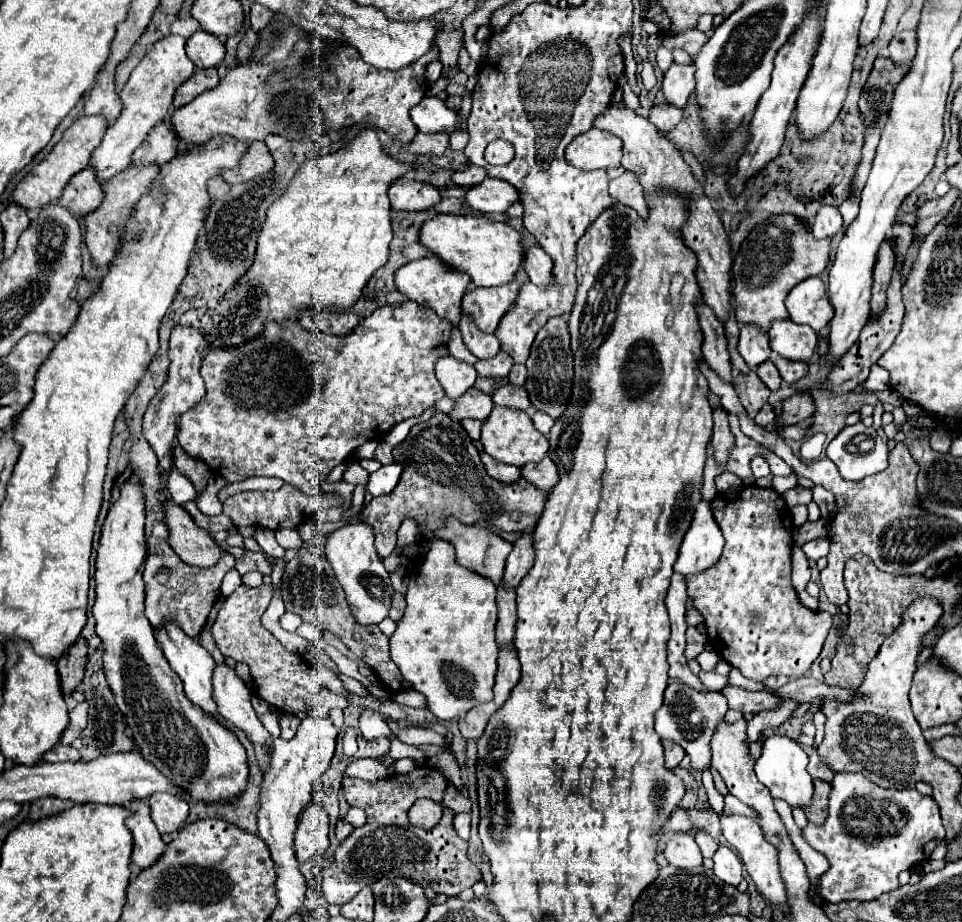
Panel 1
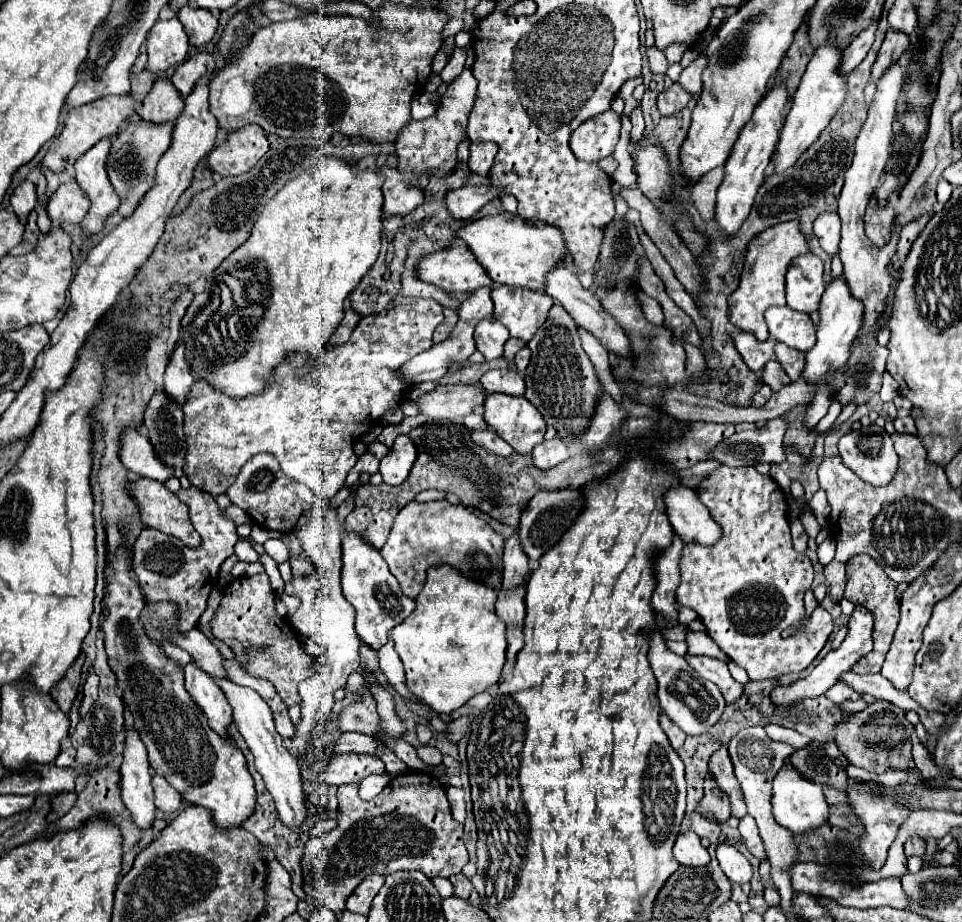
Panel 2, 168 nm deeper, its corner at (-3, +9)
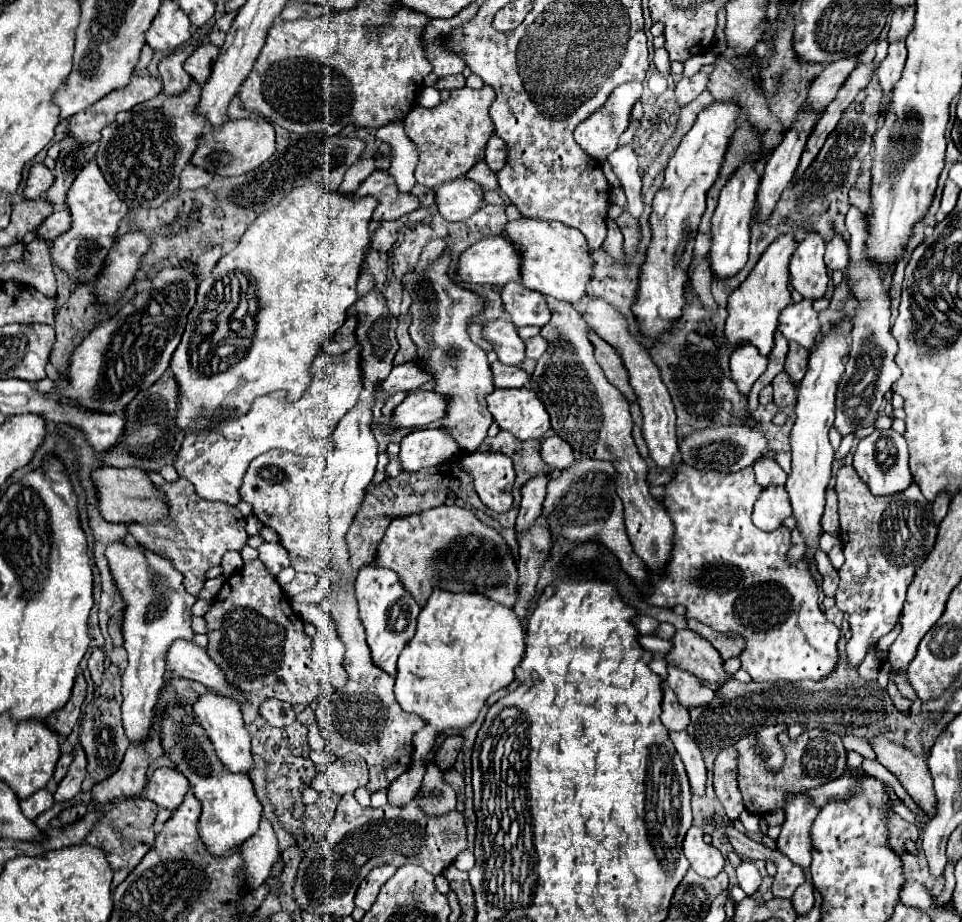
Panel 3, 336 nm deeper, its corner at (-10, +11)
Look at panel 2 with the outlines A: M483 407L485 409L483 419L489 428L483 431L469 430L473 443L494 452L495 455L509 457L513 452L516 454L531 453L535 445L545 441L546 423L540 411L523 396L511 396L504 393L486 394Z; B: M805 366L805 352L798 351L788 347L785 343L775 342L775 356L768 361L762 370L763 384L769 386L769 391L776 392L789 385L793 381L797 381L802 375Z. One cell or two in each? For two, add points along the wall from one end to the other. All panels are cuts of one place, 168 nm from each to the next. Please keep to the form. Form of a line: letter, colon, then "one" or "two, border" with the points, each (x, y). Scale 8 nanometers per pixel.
A: two, border (489, 428), (502, 439), (513, 451)
B: two, border (774, 357), (782, 369), (791, 381)

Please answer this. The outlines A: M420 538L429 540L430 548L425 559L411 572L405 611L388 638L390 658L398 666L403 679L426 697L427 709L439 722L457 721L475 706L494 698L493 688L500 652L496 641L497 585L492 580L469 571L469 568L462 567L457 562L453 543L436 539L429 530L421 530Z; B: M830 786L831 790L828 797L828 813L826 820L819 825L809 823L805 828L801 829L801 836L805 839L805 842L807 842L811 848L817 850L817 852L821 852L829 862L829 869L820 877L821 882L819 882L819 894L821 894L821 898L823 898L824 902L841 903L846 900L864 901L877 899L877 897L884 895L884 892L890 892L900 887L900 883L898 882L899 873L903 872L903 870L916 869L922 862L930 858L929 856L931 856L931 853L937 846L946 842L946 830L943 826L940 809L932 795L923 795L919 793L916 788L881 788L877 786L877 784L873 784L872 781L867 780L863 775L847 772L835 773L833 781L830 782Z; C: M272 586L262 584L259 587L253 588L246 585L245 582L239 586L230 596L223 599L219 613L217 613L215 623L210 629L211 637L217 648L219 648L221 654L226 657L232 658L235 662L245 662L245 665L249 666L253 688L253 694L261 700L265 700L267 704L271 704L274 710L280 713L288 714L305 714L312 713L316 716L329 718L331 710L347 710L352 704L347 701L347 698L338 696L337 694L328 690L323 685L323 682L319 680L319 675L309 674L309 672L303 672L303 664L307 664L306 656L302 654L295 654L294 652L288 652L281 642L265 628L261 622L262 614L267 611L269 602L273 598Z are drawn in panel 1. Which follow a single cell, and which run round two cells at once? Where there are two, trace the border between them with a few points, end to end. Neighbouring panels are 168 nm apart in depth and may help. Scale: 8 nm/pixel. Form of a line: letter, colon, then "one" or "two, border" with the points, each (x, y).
A: one
B: one
C: one

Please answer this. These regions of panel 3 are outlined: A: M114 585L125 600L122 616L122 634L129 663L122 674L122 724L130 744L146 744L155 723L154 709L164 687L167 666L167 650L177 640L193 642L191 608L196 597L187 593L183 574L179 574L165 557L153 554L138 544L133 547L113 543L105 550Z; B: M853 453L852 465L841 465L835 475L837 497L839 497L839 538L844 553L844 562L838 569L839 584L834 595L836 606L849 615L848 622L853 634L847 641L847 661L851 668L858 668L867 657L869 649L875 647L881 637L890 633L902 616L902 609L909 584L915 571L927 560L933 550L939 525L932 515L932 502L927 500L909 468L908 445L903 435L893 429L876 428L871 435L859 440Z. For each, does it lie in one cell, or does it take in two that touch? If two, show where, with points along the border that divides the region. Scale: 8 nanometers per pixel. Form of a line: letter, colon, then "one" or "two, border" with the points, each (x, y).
A: one
B: two, border (852, 463), (858, 476), (877, 495), (899, 492), (913, 483)

